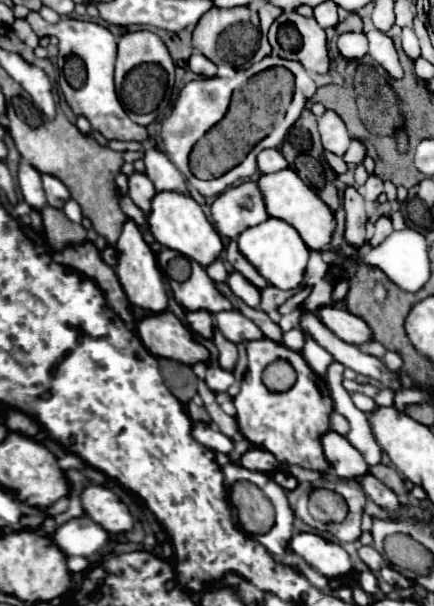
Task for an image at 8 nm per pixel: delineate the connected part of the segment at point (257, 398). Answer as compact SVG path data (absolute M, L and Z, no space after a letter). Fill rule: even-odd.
M261 338L261 340L247 342L247 358L249 358L249 368L241 380L239 394L233 398L233 404L237 408L235 418L237 418L239 432L255 446L275 454L279 462L297 464L309 470L325 472L329 464L323 456L321 436L329 430L329 412L333 410L333 400L329 396L329 388L325 380L315 376L309 366L303 366L303 356L299 352L289 350L283 344L279 344L275 346L273 360L283 358L291 366L295 366L297 382L287 392L271 392L261 382L263 366L267 366L267 362L273 362L271 360L271 340Z

